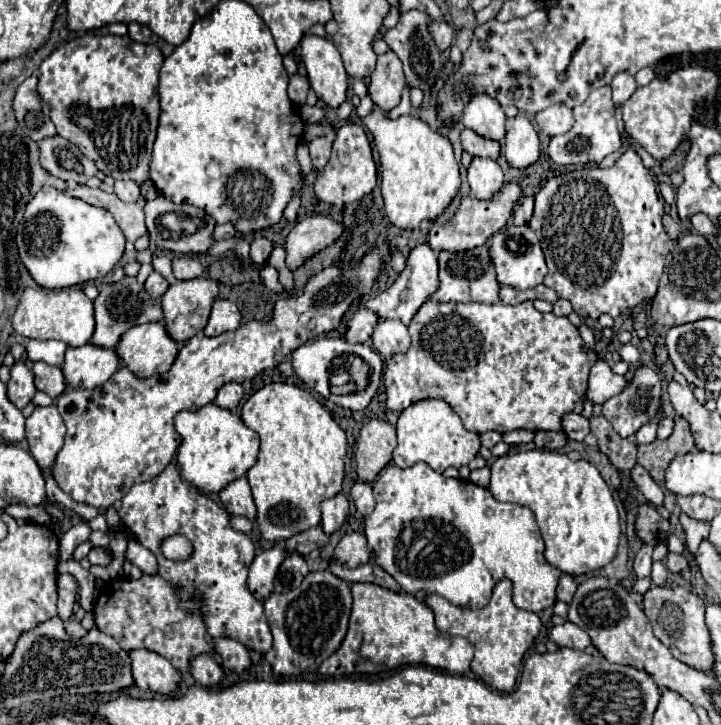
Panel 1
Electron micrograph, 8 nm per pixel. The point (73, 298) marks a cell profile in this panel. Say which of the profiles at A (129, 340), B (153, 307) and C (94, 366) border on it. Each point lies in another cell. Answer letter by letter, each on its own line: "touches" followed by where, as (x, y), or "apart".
A: apart
B: touches (94, 320)
C: touches (79, 345)

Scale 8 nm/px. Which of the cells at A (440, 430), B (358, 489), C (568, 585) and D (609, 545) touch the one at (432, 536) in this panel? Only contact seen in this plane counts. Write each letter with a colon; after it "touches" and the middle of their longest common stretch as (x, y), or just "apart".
A: touches (416, 463)
B: touches (374, 499)
C: touches (556, 587)
D: touches (536, 523)

